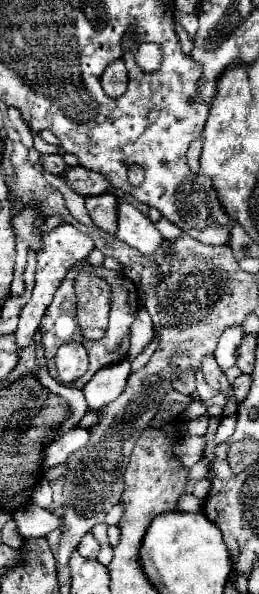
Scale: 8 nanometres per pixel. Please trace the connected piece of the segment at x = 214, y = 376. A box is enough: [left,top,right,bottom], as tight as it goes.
[200,355,230,391]

